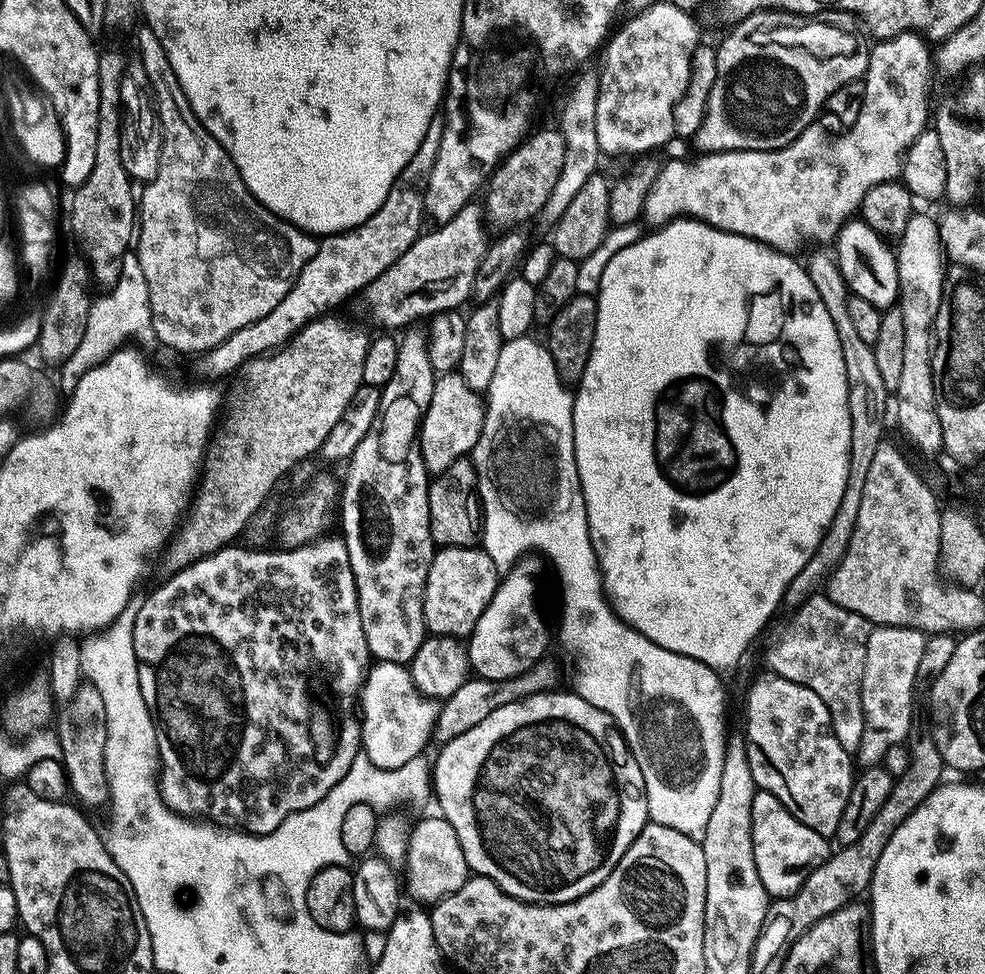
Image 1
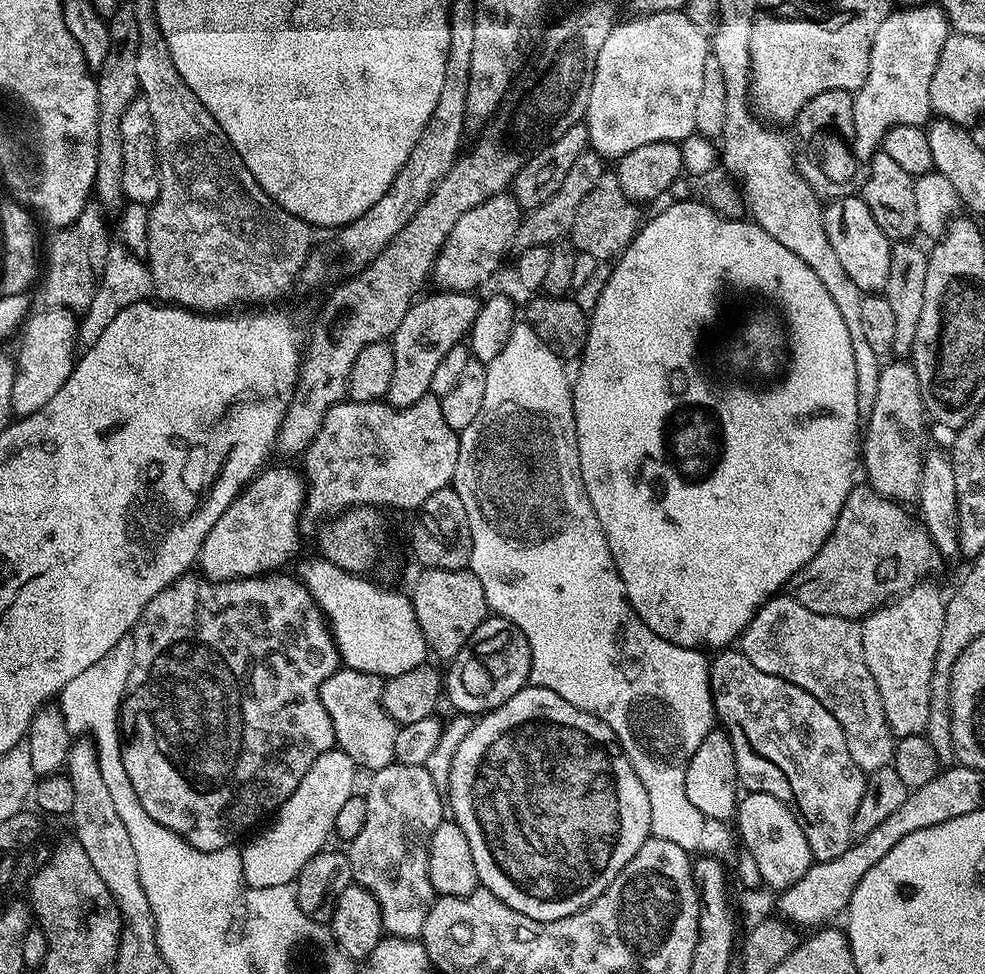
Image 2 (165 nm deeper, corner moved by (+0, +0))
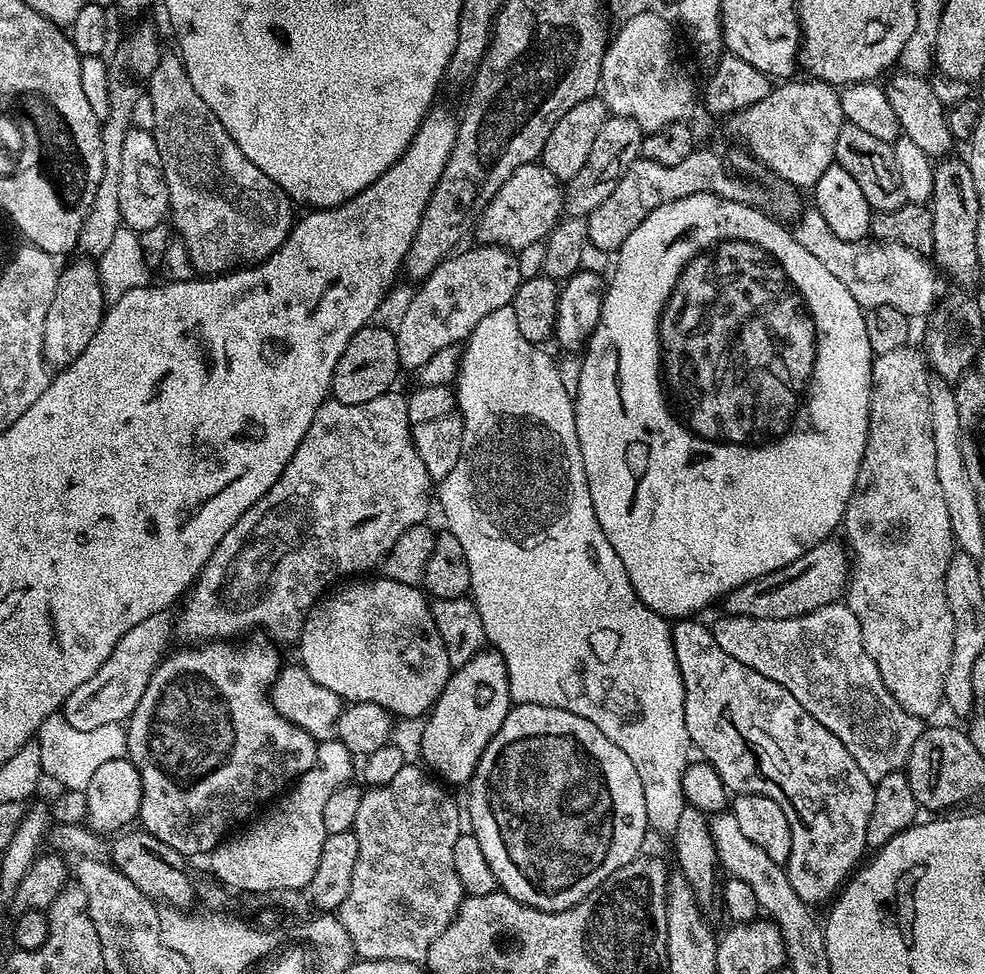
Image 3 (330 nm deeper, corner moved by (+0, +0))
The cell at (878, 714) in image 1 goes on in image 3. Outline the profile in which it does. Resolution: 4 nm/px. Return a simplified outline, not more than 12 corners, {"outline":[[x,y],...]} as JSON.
{"outline":[[919,347],[872,361],[842,521],[886,690],[942,708],[950,514]]}

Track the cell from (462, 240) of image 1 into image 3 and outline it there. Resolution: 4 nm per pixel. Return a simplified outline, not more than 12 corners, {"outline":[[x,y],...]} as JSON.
{"outline":[[518,166],[474,224],[481,244],[519,250],[547,238],[561,185]]}

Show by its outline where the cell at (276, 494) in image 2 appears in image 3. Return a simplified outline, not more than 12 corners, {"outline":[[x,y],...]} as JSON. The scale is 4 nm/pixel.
{"outline":[[150,614],[62,709],[74,730],[123,725],[169,651]]}

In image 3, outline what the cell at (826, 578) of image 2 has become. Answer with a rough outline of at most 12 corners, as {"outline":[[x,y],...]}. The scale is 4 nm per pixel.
{"outline":[[835,539],[723,597],[729,616],[798,618],[848,591]]}

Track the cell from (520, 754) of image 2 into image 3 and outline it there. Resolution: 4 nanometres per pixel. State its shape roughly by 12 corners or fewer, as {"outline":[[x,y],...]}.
{"outline":[[509,708],[466,791],[499,891],[582,902],[650,832],[594,722]]}

